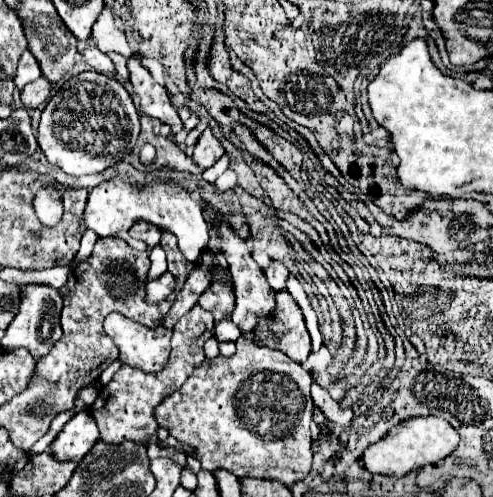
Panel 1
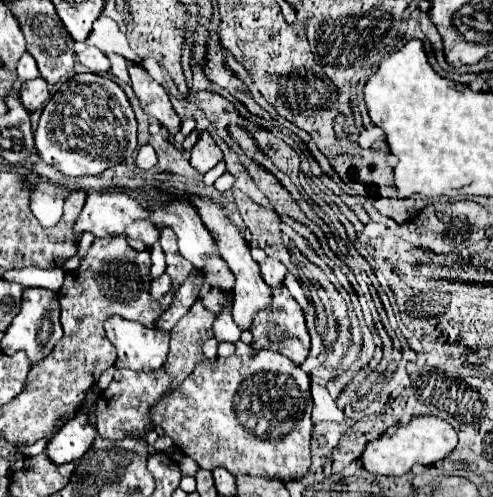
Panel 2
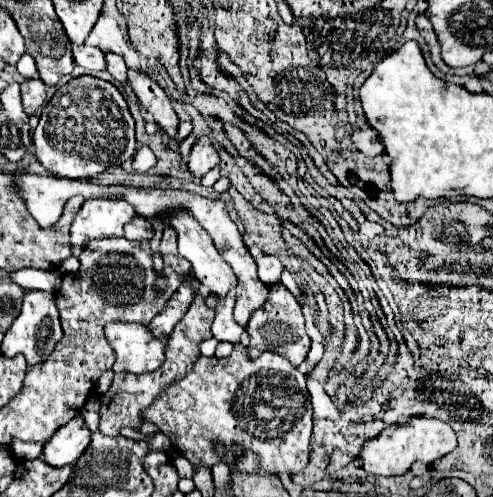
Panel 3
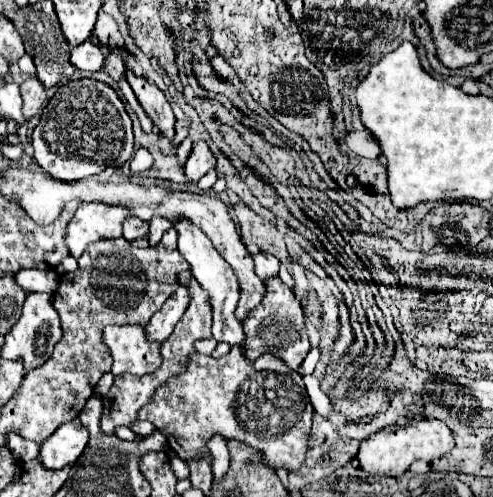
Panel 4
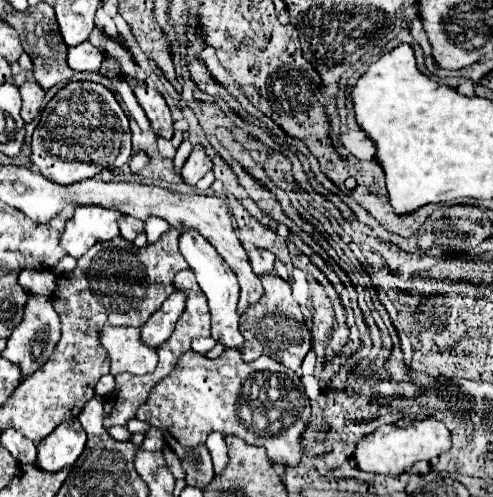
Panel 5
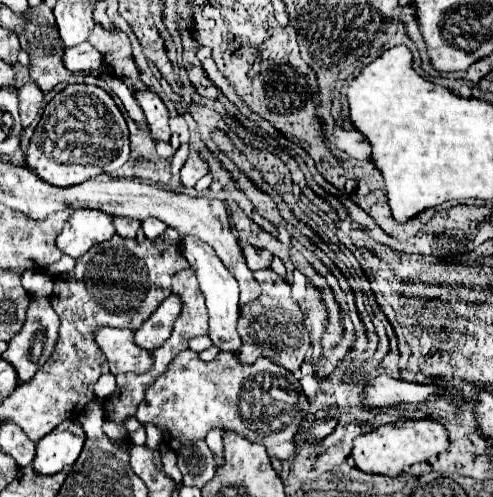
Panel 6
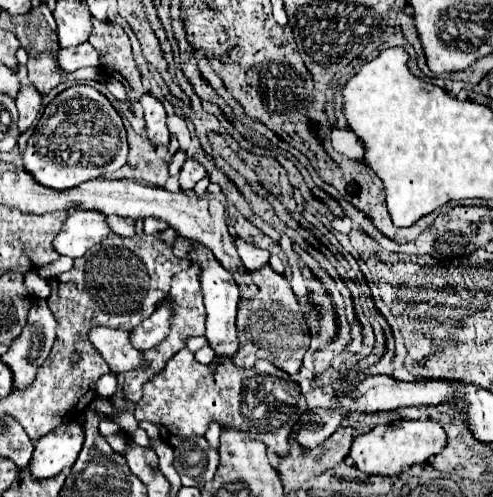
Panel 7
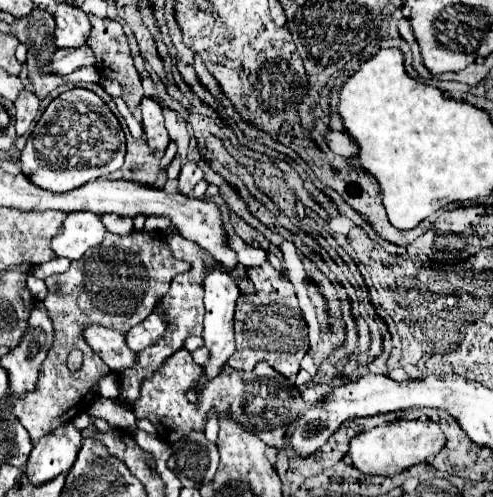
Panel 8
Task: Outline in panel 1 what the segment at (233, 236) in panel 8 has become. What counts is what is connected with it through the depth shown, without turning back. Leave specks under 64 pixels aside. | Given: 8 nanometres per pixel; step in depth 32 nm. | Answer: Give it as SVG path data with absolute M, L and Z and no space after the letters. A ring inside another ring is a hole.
M272 260L268 264L268 268L264 268L264 276L268 280L268 284L274 288L274 290L280 290L286 286L286 278L288 278L288 268L282 264L282 262L276 262Z

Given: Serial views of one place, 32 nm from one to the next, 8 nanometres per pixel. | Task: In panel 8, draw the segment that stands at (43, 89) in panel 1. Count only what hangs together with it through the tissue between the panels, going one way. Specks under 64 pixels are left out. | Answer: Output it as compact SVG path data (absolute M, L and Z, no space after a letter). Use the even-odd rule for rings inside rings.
M26 90L16 98L14 106L16 106L16 120L14 120L16 136L22 136L34 124L36 116L40 112L40 100L36 100L36 96L32 96L30 90Z

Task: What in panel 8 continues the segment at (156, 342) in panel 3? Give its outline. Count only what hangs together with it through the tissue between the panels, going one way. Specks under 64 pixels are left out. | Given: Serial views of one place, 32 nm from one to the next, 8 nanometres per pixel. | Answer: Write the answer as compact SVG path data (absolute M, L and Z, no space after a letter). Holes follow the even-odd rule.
M92 324L82 330L82 336L114 374L120 374L136 362L136 354L124 344L124 334L118 330Z

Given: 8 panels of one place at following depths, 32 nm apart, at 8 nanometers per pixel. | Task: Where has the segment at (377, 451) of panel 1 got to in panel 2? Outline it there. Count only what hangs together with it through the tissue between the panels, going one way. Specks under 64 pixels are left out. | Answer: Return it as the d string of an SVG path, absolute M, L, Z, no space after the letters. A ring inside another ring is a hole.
M418 416L412 418L404 426L390 426L380 438L372 440L366 444L360 460L362 466L372 472L372 474L382 474L382 476L402 476L410 472L410 468L420 462L420 464L434 464L448 456L458 444L458 436L454 428L440 418L434 416Z

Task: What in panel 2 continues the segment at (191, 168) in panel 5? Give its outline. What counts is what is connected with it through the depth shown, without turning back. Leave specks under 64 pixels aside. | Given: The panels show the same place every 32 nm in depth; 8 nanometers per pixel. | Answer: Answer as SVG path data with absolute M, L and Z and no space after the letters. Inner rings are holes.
M202 132L198 142L194 144L192 148L192 154L190 154L190 164L192 168L198 172L198 174L204 174L208 172L210 168L214 168L218 162L222 160L222 152L220 148L216 146L216 142L212 140L212 136L208 132Z

